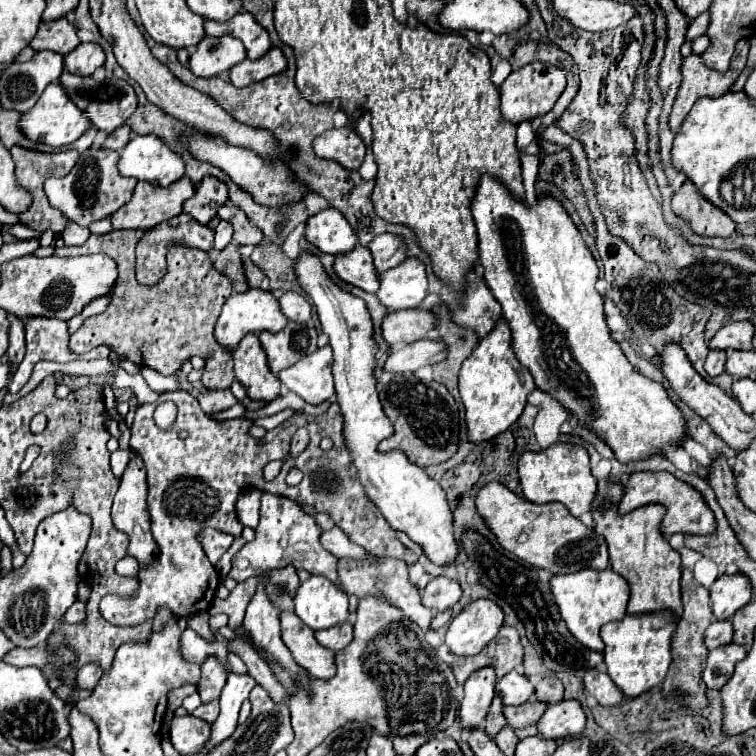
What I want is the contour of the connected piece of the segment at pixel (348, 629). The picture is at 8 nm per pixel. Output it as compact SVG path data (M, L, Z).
M342 623L330 629L322 629L316 631L316 641L328 649L332 649L334 653L344 649L346 645L350 645L350 641L354 639L354 627L352 623Z

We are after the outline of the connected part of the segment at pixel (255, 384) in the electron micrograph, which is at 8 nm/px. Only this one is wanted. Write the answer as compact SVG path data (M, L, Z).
M248 333L232 353L234 375L246 387L248 397L272 401L280 395L280 379L270 371L264 347L256 333Z

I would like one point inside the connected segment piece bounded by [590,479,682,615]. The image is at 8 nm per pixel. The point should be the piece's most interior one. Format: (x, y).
(638, 550)

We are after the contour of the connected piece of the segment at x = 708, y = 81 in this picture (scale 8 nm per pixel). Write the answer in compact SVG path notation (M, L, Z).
M740 39L740 43L736 43L736 51L734 51L734 55L732 55L730 67L728 67L728 71L724 71L724 73L706 67L702 55L684 57L684 79L682 79L682 85L680 85L678 97L676 97L676 101L674 101L674 107L672 107L672 115L670 115L670 129L672 129L674 133L680 131L680 127L682 127L682 123L684 123L688 111L692 109L692 105L694 105L700 97L718 97L718 95L730 91L732 83L738 79L738 75L740 75L742 69L744 69L744 63L746 63L746 57L748 57L748 47L750 47L748 39Z

